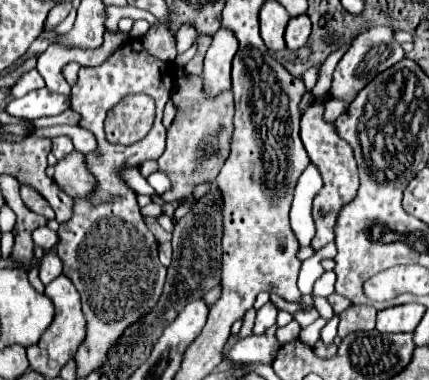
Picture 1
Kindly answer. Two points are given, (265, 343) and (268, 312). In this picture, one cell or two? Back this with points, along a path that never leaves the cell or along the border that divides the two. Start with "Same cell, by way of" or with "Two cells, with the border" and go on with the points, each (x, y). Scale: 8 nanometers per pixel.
Two cells, with the border (253, 335), (263, 334), (264, 332), (266, 332), (266, 330), (268, 330), (268, 328), (271, 328), (272, 326), (276, 325)

